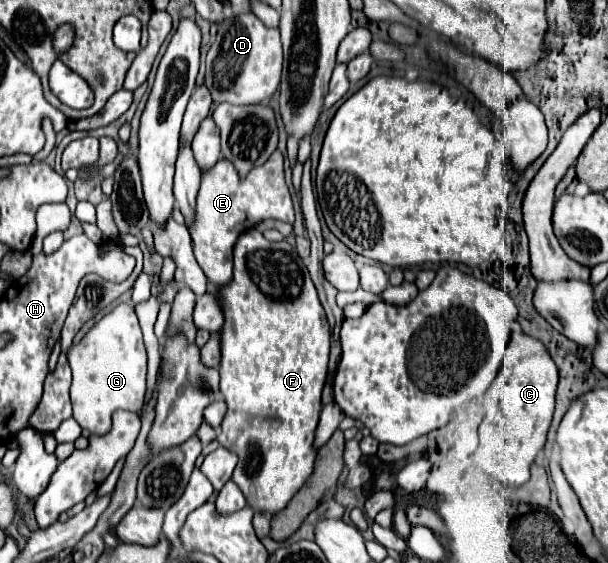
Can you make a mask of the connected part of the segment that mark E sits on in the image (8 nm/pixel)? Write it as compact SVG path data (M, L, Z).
M275 151L265 165L255 167L245 181L239 179L237 169L227 159L221 159L209 173L203 173L197 195L197 219L189 231L195 259L213 287L231 283L233 247L237 237L265 219L281 219L287 223L293 223L295 219L291 195L283 179L283 155L279 151Z

